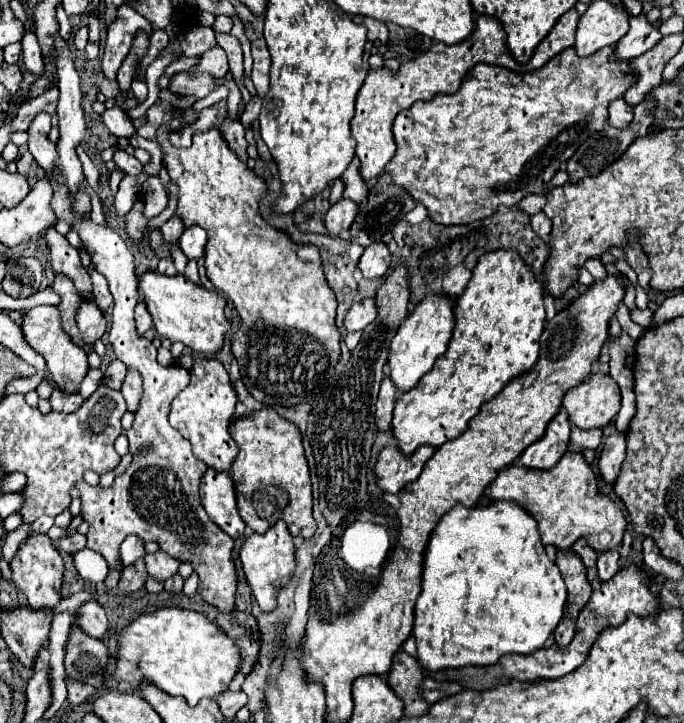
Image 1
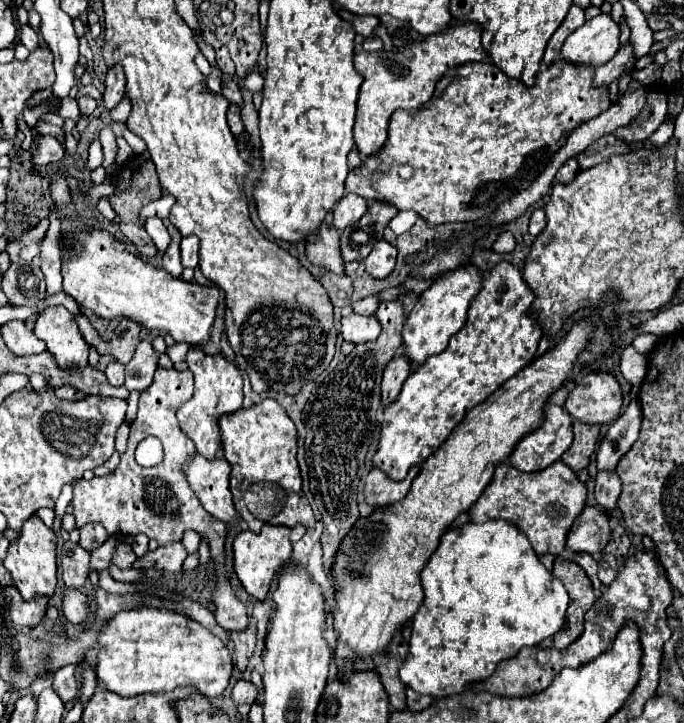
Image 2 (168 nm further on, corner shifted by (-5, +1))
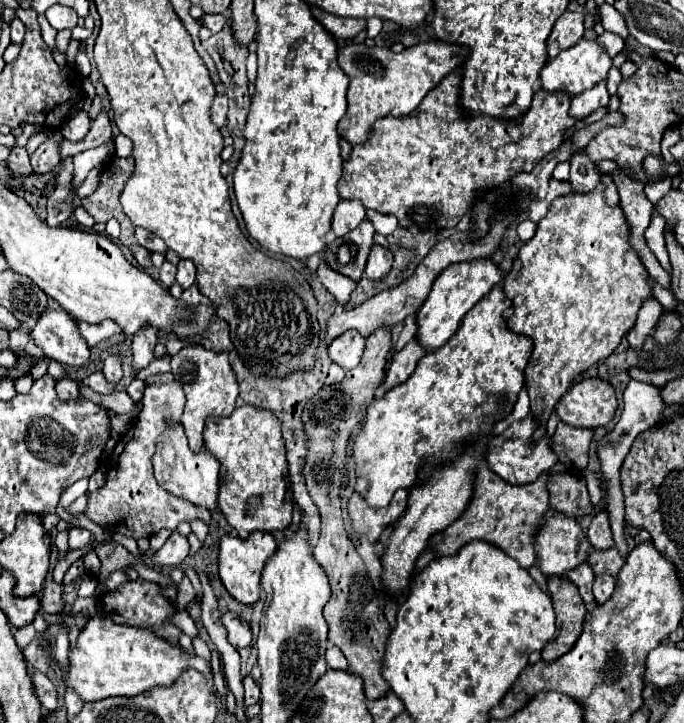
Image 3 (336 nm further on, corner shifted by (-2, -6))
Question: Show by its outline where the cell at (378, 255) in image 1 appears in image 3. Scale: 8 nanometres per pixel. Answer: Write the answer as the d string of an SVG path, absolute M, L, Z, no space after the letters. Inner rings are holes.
M374 244L370 256L368 256L368 264L366 264L366 276L370 280L382 280L392 268L392 252L384 246Z

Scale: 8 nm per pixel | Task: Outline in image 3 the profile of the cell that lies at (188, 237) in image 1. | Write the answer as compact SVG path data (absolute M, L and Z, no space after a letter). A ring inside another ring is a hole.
M180 260L178 262L178 274L176 274L176 282L182 286L182 288L190 288L194 284L194 278L196 278L196 268L190 260Z

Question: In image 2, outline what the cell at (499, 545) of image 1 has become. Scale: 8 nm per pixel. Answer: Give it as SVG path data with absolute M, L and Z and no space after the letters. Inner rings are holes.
M485 521L481 525L477 525L477 523L465 523L459 529L447 531L441 537L439 547L435 549L435 553L431 555L431 559L423 567L421 581L423 581L423 589L425 589L425 599L423 599L423 603L419 607L419 613L413 615L413 619L411 619L409 653L405 657L405 663L399 665L399 677L401 677L401 681L407 687L411 687L415 693L419 693L419 695L431 695L435 699L443 699L443 697L451 697L451 695L461 695L469 683L485 681L495 671L495 667L497 667L499 661L509 659L509 657L515 657L523 647L535 647L543 639L553 637L563 627L563 623L565 623L565 611L567 611L567 605L569 605L569 595L565 593L563 583L559 579L555 579L551 571L547 571L543 567L543 563L539 561L539 557L533 553L533 547L527 541L527 537L517 527L509 525L507 521Z

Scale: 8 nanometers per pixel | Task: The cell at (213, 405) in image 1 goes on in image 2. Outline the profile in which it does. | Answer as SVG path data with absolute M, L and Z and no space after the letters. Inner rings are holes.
M191 347L185 357L191 373L195 375L195 393L193 397L177 411L181 429L189 435L189 439L195 443L197 453L215 459L221 453L221 435L219 435L219 417L241 409L243 403L243 379L237 371L237 367L227 361L223 355L207 355L201 349Z

